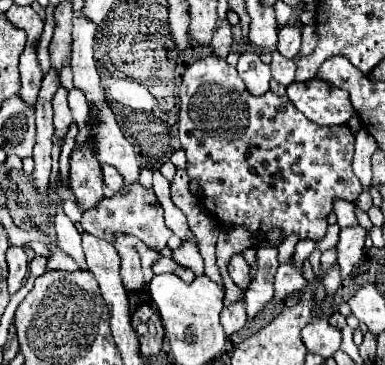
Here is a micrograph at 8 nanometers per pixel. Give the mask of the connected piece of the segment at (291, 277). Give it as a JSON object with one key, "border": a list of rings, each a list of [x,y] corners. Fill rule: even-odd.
{"border":[[[288,260],[286,264],[278,266],[278,272],[274,276],[274,304],[282,304],[288,296],[300,292],[304,288],[306,280],[302,276],[302,272],[298,272],[292,262]]]}

